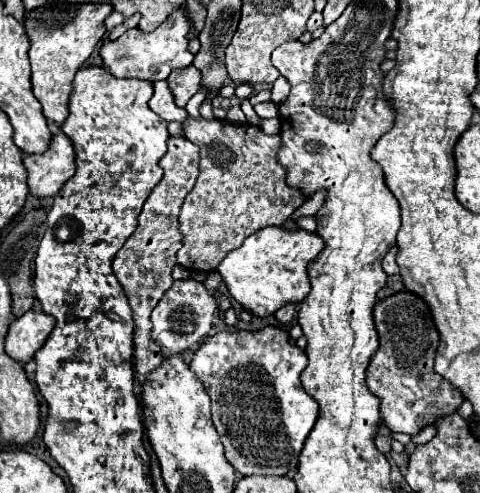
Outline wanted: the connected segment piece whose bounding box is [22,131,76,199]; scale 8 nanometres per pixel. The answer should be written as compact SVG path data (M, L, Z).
M60 131L46 153L24 155L22 163L28 171L30 195L38 199L54 197L76 171L72 141Z

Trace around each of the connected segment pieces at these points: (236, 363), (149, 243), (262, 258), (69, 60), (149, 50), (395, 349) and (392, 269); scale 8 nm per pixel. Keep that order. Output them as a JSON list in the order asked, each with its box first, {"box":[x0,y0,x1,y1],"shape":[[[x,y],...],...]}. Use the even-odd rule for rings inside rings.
[{"box":[190,327,318,475],"shape":[[[264,327],[258,333],[252,333],[252,331],[222,331],[222,333],[216,333],[214,337],[206,337],[204,343],[200,345],[200,349],[194,353],[194,359],[192,359],[190,367],[198,375],[198,379],[204,383],[204,387],[206,387],[210,399],[212,399],[212,421],[214,421],[216,433],[218,433],[222,445],[224,445],[224,457],[232,463],[232,467],[238,473],[242,473],[242,475],[286,475],[290,469],[296,469],[302,445],[304,445],[308,433],[312,431],[312,427],[318,419],[318,403],[314,399],[310,399],[310,395],[304,391],[304,387],[300,383],[300,373],[304,371],[306,365],[308,365],[306,353],[294,345],[288,331],[278,329],[278,327]]]},{"box":[112,137,200,379],"shape":[[[168,137],[168,153],[160,159],[160,167],[164,171],[160,183],[152,191],[152,195],[146,199],[142,213],[138,217],[138,227],[124,243],[124,247],[116,253],[112,259],[112,271],[118,277],[120,285],[124,287],[124,293],[128,297],[128,303],[132,307],[134,317],[134,371],[136,379],[144,379],[152,367],[158,367],[162,361],[160,345],[150,339],[152,333],[152,321],[150,313],[156,307],[158,299],[172,287],[172,269],[176,265],[176,253],[182,247],[182,233],[180,233],[180,207],[186,199],[186,195],[192,191],[194,181],[198,177],[198,161],[200,161],[200,149],[186,141],[184,137]]]},{"box":[218,227,324,317],"shape":[[[266,227],[250,235],[240,249],[230,251],[220,263],[218,273],[228,287],[228,293],[252,315],[268,317],[288,303],[300,303],[308,291],[308,263],[318,257],[324,241],[316,233],[286,231],[284,227]]]},{"box":[24,3,112,125],"shape":[[[56,3],[50,7],[40,7],[24,15],[24,31],[30,39],[30,63],[32,63],[32,91],[42,103],[46,119],[62,125],[68,117],[68,101],[72,93],[72,81],[82,63],[92,55],[96,45],[106,33],[106,17],[112,13],[110,5],[68,5]]]},{"box":[100,7,194,81],"shape":[[[184,7],[176,9],[160,27],[152,33],[144,33],[140,29],[128,29],[120,39],[108,41],[100,47],[100,57],[104,59],[106,69],[116,77],[136,77],[148,81],[160,81],[170,75],[172,69],[192,65],[194,55],[188,51],[188,33],[192,23]]]},{"box":[366,291,464,435],"shape":[[[400,291],[374,307],[374,327],[378,331],[380,347],[366,369],[366,385],[370,393],[380,399],[382,423],[392,433],[416,435],[432,425],[436,417],[452,415],[464,399],[434,371],[434,355],[440,335],[434,327],[428,305],[420,297]]]},{"box":[382,247,398,275],"shape":[[[392,247],[384,259],[382,259],[382,269],[386,275],[396,275],[398,273],[398,267],[396,267],[396,247]]]}]

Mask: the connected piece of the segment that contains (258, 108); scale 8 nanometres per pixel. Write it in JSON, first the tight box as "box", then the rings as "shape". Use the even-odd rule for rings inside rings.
{"box":[254,101,278,119],"shape":[[[270,101],[270,103],[258,103],[258,105],[254,105],[254,111],[258,113],[260,119],[278,117],[278,105],[274,105],[272,101]]]}

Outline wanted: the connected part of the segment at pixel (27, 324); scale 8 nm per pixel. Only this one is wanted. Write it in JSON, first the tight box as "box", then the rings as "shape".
{"box":[6,311,54,363],"shape":[[[28,311],[8,329],[6,337],[6,353],[18,363],[28,363],[34,353],[46,343],[48,335],[54,329],[54,319],[50,315]]]}

